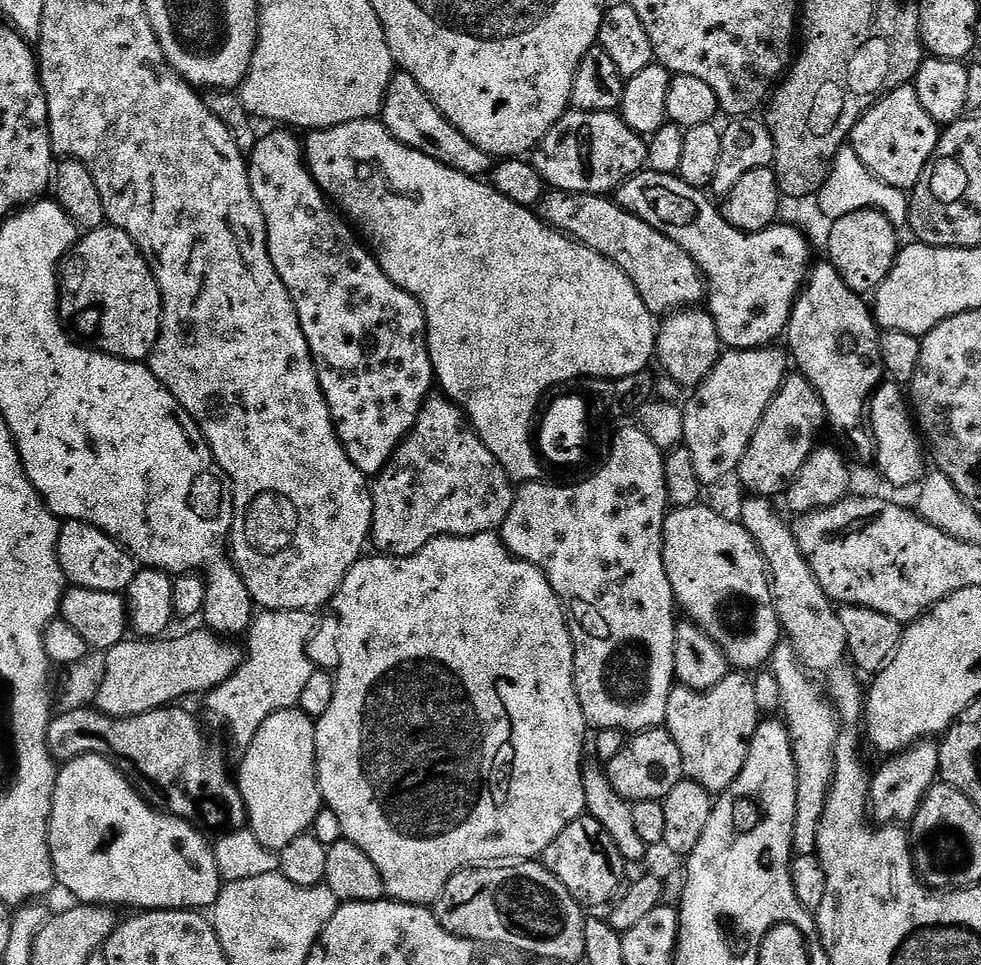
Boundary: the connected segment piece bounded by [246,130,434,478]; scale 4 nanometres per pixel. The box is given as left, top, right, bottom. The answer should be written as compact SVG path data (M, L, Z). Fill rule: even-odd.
M287 131L268 132L265 136L263 133L257 139L251 155L246 160L250 190L264 215L266 230L268 231L268 253L274 262L274 270L278 270L278 278L282 278L282 282L296 307L298 322L302 326L302 334L306 338L312 361L316 367L316 377L320 383L322 394L328 403L328 409L332 415L332 425L336 427L336 437L342 442L350 462L354 462L354 466L358 466L360 473L363 476L375 478L390 462L390 458L396 452L401 440L410 434L414 422L418 422L418 414L425 402L428 401L434 388L434 373L432 359L428 353L428 327L424 321L424 307L413 296L406 294L406 290L402 290L394 282L390 282L390 278L384 273L375 256L362 243L361 237L350 227L349 221L333 207L322 189L314 182L314 178L308 169L308 162L304 159L304 145L301 137L296 137L299 135L295 131Z

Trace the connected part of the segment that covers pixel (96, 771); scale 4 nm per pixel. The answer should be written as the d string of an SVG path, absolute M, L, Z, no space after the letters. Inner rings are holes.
M89 754L76 756L67 761L57 771L54 798L52 799L52 817L48 823L48 845L52 855L52 869L56 872L56 884L64 887L72 896L77 896L77 901L86 904L103 904L105 906L121 906L132 908L128 910L208 910L218 898L222 881L220 871L216 865L216 854L211 843L204 841L205 833L191 825L187 820L167 811L155 812L142 797L136 793L136 788L107 760L109 757Z

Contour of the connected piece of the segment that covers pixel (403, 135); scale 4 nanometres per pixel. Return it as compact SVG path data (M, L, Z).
M395 71L392 81L384 95L384 111L382 113L384 129L398 142L426 154L426 158L434 158L434 162L442 162L442 166L450 166L450 170L458 170L467 176L484 178L494 167L493 157L483 152L466 134L462 134L434 106L431 98L424 93L422 86L410 78L410 74Z

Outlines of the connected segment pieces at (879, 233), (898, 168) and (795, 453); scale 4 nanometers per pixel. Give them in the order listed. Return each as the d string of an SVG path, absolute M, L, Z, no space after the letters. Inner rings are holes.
M872 208L860 209L846 214L845 217L831 221L828 232L827 259L842 274L842 282L850 290L861 294L875 293L878 285L890 274L896 261L898 228L893 225L883 212Z
M903 84L893 92L887 92L869 112L861 116L852 128L850 145L858 158L882 182L911 190L922 178L922 170L938 146L941 131L941 125L936 124L926 110L922 110L915 87Z
M789 374L784 377L784 384L778 394L770 402L768 409L762 414L762 422L758 422L758 430L754 430L754 438L750 438L750 446L742 458L738 469L738 477L744 483L744 488L756 498L777 498L787 493L789 486L798 478L806 458L810 458L812 449L817 447L816 435L825 431L824 407L810 382L799 374Z

